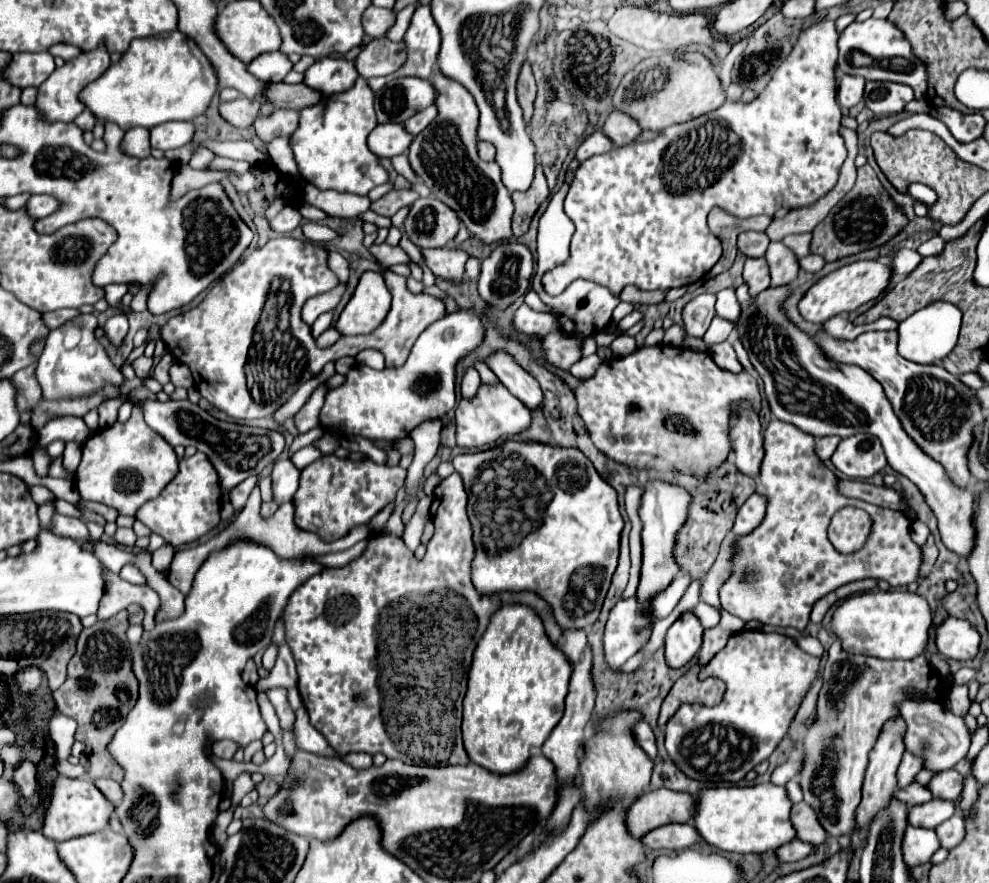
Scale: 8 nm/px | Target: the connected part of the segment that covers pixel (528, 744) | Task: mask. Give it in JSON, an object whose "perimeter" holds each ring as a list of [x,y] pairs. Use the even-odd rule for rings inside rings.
{"perimeter":[[[504,605],[492,617],[484,637],[480,639],[474,661],[468,675],[468,691],[464,697],[464,721],[462,739],[464,749],[472,763],[492,771],[492,773],[516,773],[520,771],[534,747],[542,747],[552,729],[558,725],[564,713],[564,697],[568,693],[568,677],[572,675],[572,665],[564,661],[560,653],[546,637],[540,617],[524,605]]]}

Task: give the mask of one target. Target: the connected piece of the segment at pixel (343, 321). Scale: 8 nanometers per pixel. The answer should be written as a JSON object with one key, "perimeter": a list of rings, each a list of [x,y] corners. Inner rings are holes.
{"perimeter":[[[364,271],[350,301],[336,321],[342,335],[366,335],[384,321],[392,303],[392,295],[384,283],[382,273]]]}

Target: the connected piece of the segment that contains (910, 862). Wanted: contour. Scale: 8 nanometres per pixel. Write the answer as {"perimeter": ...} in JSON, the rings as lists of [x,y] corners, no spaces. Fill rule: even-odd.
{"perimeter":[[[906,827],[902,839],[902,853],[904,853],[904,863],[908,867],[928,863],[928,859],[938,847],[940,841],[936,841],[936,831]]]}

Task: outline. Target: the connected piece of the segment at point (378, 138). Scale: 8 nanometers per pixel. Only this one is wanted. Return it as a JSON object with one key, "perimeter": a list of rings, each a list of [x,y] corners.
{"perimeter":[[[376,125],[368,135],[368,147],[376,157],[394,157],[408,151],[412,135],[402,125]]]}

